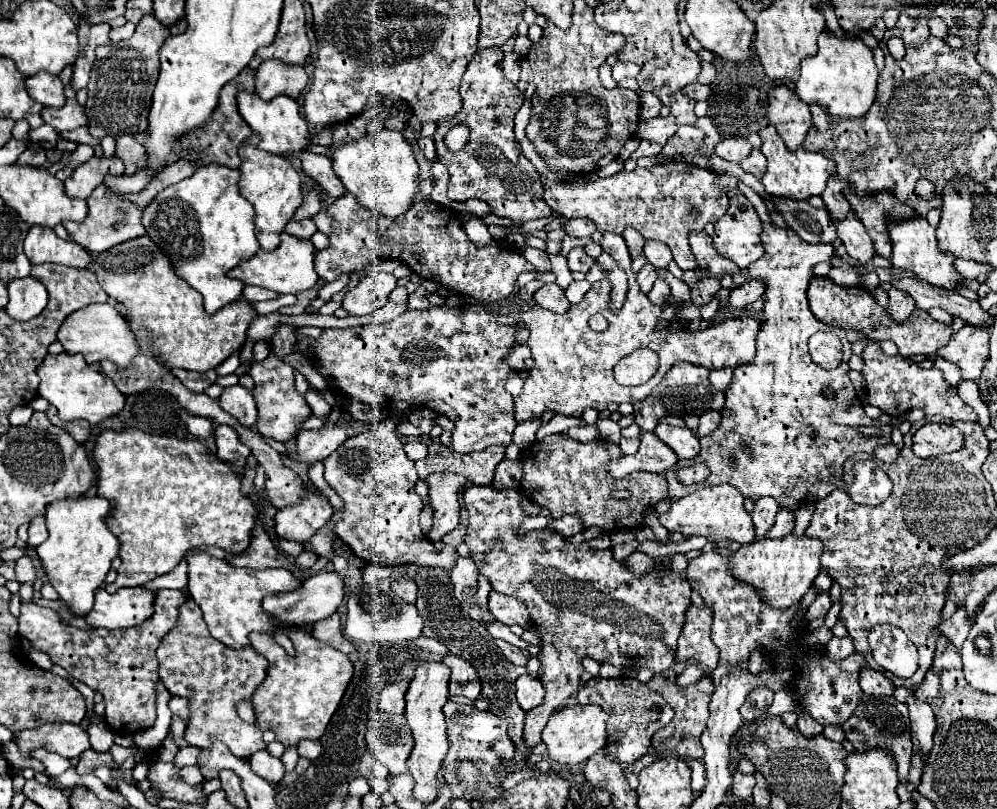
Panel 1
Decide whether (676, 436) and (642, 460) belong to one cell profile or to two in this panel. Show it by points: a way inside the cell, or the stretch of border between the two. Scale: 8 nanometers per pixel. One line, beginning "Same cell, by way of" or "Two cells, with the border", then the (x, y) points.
Two cells, with the border (654, 431), (654, 434), (657, 435), (657, 437), (661, 439), (661, 441), (665, 443), (666, 446), (669, 446), (677, 454), (679, 461)

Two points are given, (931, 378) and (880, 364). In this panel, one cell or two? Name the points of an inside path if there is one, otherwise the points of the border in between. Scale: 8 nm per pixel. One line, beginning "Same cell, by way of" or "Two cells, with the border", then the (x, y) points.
Same cell, by way of (906, 373)

